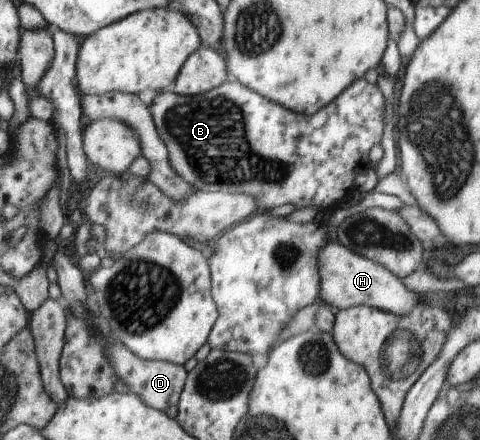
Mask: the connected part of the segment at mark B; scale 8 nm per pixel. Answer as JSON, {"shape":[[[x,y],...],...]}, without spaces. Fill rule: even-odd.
{"shape":[[[230,78],[221,86],[195,96],[181,96],[169,91],[157,91],[148,96],[148,107],[157,134],[167,147],[171,168],[195,191],[225,190],[249,194],[255,198],[260,212],[283,204],[291,204],[297,209],[311,206],[316,212],[336,209],[338,203],[356,190],[357,174],[363,174],[371,167],[369,152],[380,144],[383,136],[384,102],[379,87],[364,78],[353,82],[333,102],[312,115],[293,112],[251,90],[237,78]]]}

